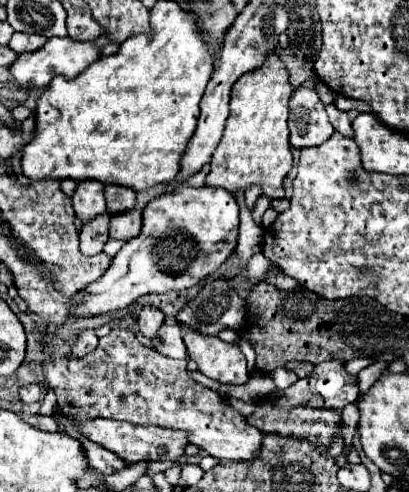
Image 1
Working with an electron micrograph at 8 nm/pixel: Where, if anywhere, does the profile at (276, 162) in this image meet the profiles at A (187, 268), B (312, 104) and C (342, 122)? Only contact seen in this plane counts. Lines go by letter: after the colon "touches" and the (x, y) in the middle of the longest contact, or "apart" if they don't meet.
A: touches (222, 188)
B: touches (287, 120)
C: apart

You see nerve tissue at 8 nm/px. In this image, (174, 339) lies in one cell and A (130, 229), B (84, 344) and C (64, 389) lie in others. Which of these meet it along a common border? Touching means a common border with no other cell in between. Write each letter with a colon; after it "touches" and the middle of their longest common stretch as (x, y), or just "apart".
A: apart
B: apart
C: touches (166, 355)

